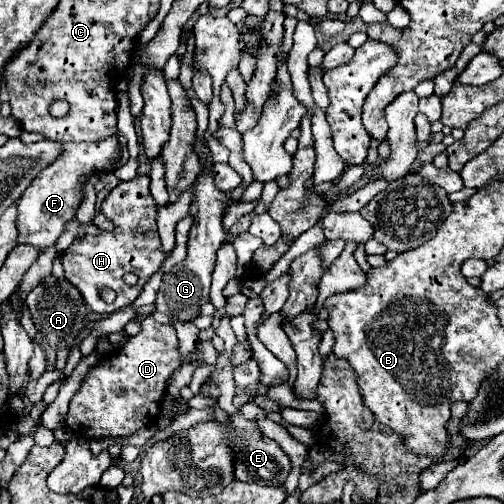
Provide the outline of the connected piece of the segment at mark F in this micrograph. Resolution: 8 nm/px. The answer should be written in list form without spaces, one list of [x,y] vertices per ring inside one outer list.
[[[115,136],[101,140],[101,144],[65,142],[63,154],[51,166],[39,172],[39,176],[27,186],[27,190],[17,200],[17,244],[31,244],[35,248],[53,246],[83,200],[83,176],[89,176],[91,172],[111,170],[117,152],[119,142]]]

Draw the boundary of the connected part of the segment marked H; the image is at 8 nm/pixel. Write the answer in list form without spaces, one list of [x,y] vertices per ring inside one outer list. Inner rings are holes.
[[[135,176],[133,180],[119,182],[103,200],[101,212],[115,224],[113,231],[101,231],[99,234],[85,234],[77,242],[73,242],[63,252],[63,270],[65,278],[83,292],[87,306],[101,314],[113,314],[125,306],[129,306],[143,290],[145,282],[161,268],[167,254],[161,248],[161,240],[157,234],[157,202],[149,192],[149,176]],[[133,272],[139,282],[137,288],[131,288],[123,282],[123,276]],[[103,288],[111,288],[117,298],[113,304],[105,304],[99,296]]]

